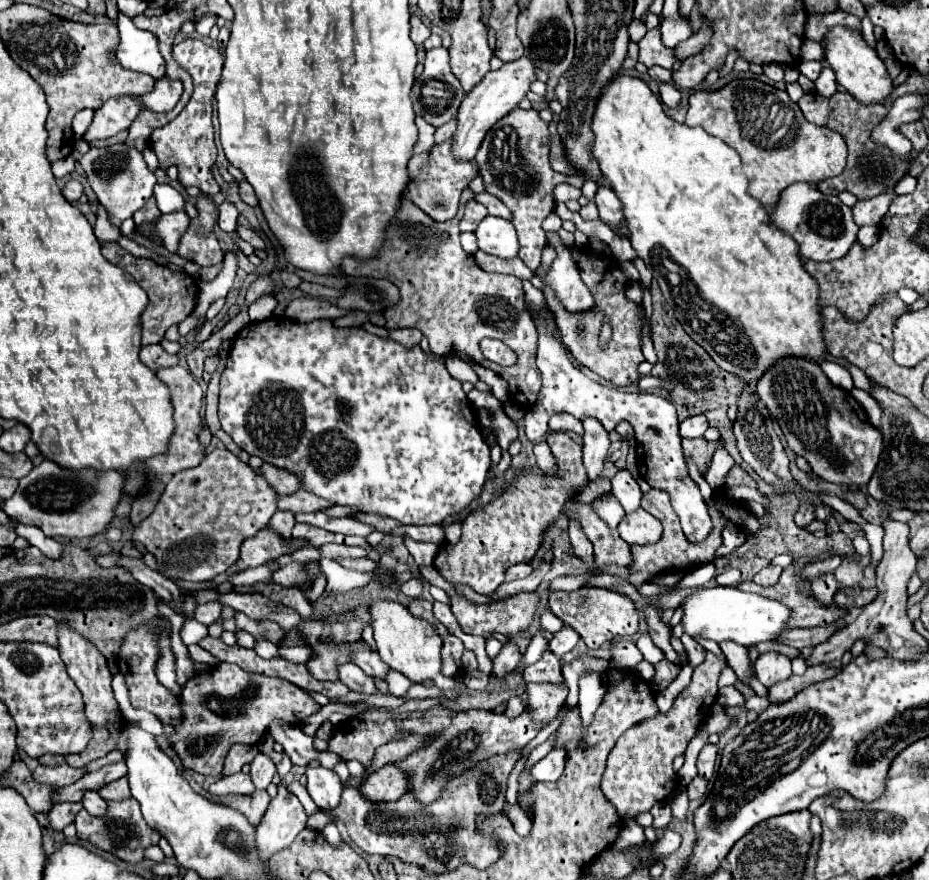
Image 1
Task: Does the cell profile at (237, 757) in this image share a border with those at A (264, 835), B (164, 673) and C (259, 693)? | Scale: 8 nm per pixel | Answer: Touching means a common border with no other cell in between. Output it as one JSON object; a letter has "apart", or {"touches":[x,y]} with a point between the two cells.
{"A":"apart","B":"apart","C":{"touches":[230,748]}}

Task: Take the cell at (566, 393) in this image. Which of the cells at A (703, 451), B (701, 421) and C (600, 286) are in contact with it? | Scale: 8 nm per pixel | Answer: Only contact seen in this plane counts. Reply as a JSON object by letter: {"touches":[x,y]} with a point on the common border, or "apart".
{"A":{"touches":[683,449]},"B":{"touches":[678,429]},"C":{"touches":[619,387]}}

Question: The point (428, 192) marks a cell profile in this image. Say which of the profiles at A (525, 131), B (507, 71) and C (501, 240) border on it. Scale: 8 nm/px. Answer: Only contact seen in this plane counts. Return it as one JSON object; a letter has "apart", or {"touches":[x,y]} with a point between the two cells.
{"A":{"touches":[477,165]},"B":{"touches":[455,157]},"C":"apart"}

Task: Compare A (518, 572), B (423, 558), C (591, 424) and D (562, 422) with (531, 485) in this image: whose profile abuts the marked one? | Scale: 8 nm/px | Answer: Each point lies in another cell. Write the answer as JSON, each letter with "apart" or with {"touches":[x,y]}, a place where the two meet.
{"A":{"touches":[511,565]},"B":{"touches":[436,555]},"C":{"touches":[583,463]},"D":{"touches":[559,430]}}

